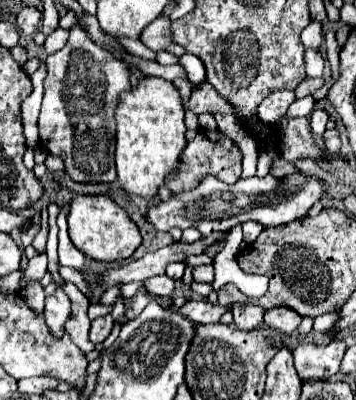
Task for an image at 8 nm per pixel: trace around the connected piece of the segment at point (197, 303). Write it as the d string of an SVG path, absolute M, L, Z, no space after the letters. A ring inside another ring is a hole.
M188 300L182 308L178 308L178 314L190 318L192 322L200 322L200 324L216 324L220 322L220 316L224 312L228 312L228 308L220 304L210 304L204 300Z

